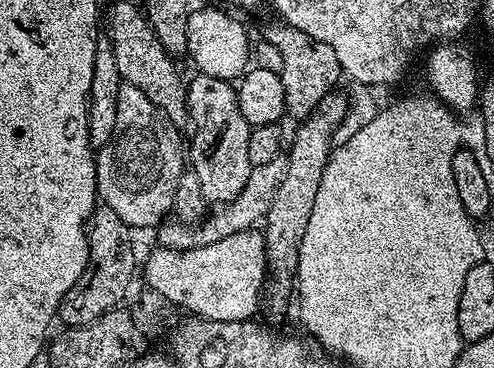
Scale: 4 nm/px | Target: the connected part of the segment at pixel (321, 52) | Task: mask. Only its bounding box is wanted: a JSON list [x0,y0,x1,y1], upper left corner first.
[262,23,342,122]

